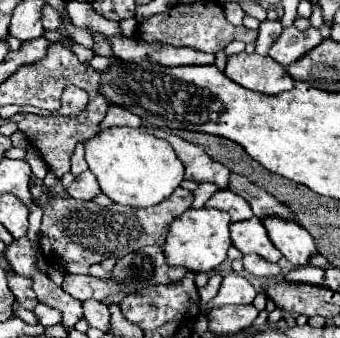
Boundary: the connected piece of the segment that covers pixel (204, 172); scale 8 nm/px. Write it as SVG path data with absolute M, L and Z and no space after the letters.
M168 132L164 138L172 144L172 148L178 152L178 158L186 164L186 180L196 180L196 182L214 182L220 188L228 186L230 170L218 162L214 162L200 146L190 144L182 140L180 136Z

